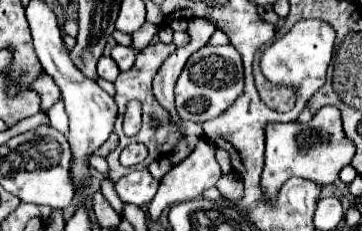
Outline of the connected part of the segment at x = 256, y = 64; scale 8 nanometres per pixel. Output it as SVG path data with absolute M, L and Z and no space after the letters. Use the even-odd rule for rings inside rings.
M260 48L255 54L253 61L253 76L255 83L257 83L257 89L259 89L259 95L261 95L262 101L265 101L271 109L279 111L279 113L285 113L285 111L291 111L295 101L297 101L297 95L291 87L285 87L285 85L273 85L269 83L260 70L260 58L263 53L263 49Z

